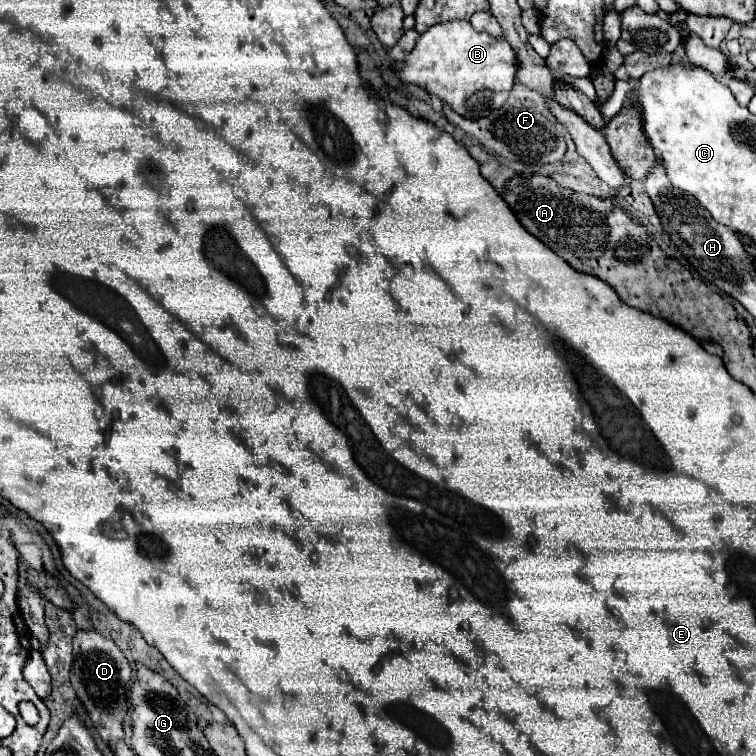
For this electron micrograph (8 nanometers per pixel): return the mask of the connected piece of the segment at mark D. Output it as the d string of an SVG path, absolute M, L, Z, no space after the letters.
M78 630L72 638L72 644L74 644L74 652L72 652L74 660L72 660L70 682L80 702L88 710L94 726L98 728L106 744L122 740L124 738L122 722L124 718L128 718L126 692L132 682L132 670L128 666L128 660L124 658L122 650L114 644L114 640L94 630Z

